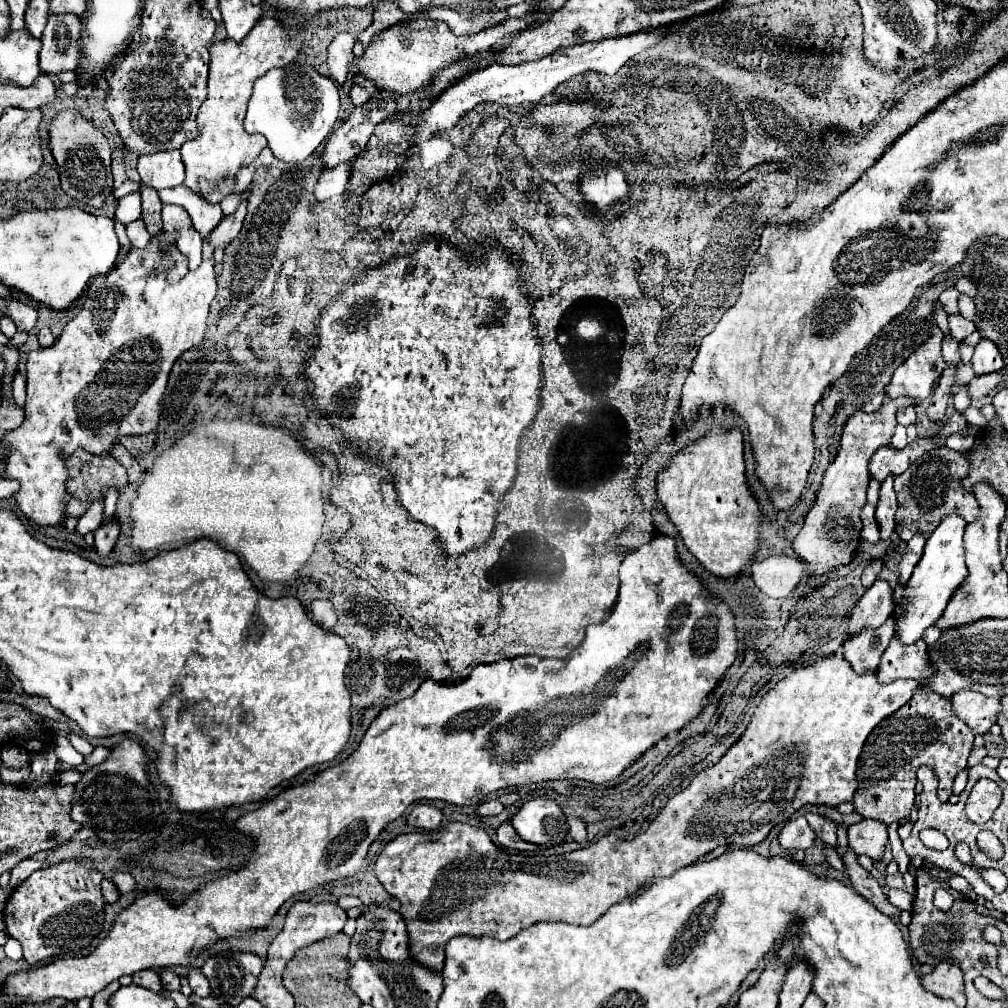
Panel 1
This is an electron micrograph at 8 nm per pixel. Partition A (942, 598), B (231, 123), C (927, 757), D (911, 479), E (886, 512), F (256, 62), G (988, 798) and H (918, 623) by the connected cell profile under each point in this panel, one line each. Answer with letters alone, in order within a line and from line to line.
A H
B F
C
D
E
G

